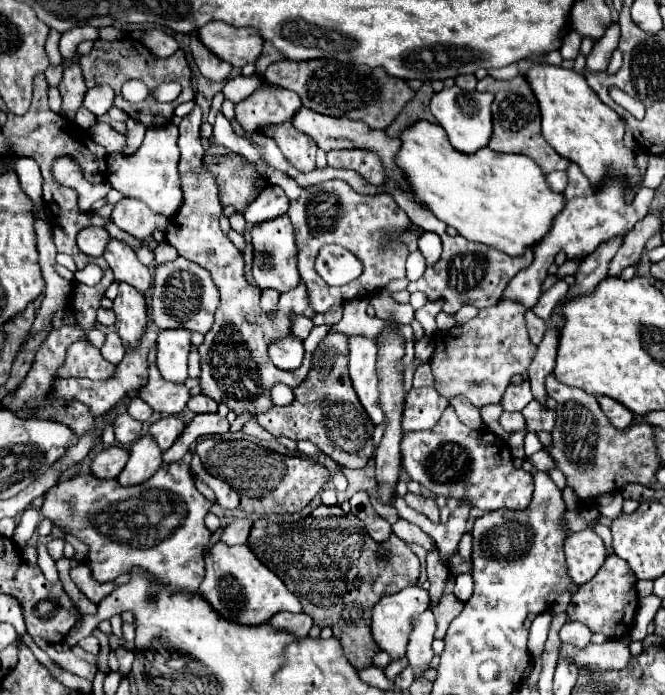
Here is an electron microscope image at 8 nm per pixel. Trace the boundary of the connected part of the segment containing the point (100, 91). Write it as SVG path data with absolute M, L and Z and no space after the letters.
M103 84L103 86L95 86L87 92L85 96L85 102L83 106L93 112L95 116L103 116L109 112L109 108L113 106L113 98L115 98L115 92L111 90L111 86Z

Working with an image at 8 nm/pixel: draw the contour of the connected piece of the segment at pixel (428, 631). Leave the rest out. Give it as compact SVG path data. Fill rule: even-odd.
M425 610L423 614L417 614L411 624L409 644L407 644L407 660L409 666L415 670L415 676L423 674L433 660L433 632L435 632L435 618L431 610Z

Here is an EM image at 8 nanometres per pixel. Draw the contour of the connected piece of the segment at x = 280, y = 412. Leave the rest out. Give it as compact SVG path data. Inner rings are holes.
M327 334L313 352L311 370L307 378L293 388L295 400L289 406L273 406L257 414L257 422L273 436L287 436L291 440L309 440L323 454L343 468L363 468L373 456L373 422L367 418L347 372L349 342L347 334Z

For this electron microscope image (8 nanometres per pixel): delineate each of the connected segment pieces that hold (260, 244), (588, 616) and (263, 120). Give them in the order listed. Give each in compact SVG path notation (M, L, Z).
M283 214L279 218L255 224L251 228L251 238L255 248L255 258L253 258L255 284L261 290L267 290L267 288L273 288L277 292L293 290L299 284L299 274L297 274L297 250L295 250L293 226L289 222L289 216Z
M609 556L603 564L603 568L595 574L595 578L573 594L567 614L569 622L581 622L591 632L601 632L607 638L623 638L633 628L633 618L637 612L637 590L635 590L635 576L627 562L623 562L619 556Z
M263 82L247 100L235 104L235 114L243 130L257 132L259 128L291 122L301 106L301 98L295 92Z

